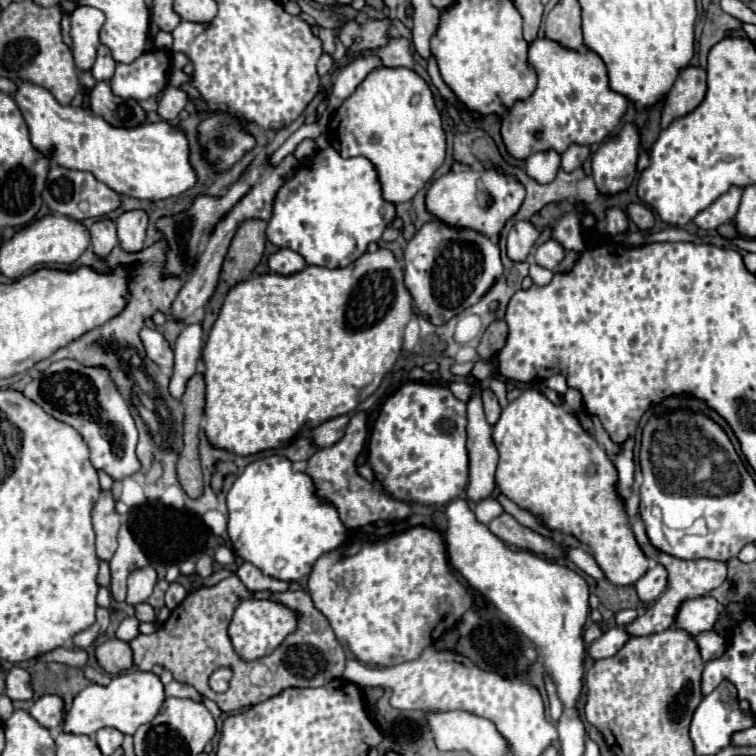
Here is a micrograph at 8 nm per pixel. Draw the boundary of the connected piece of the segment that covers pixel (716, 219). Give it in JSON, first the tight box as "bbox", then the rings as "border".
{"bbox":[694,188,742,230],"border":[[[730,188],[726,194],[722,194],[712,206],[708,206],[706,210],[702,210],[700,214],[696,214],[694,224],[702,230],[716,230],[720,224],[732,222],[738,210],[742,198],[742,190],[740,188]]]}

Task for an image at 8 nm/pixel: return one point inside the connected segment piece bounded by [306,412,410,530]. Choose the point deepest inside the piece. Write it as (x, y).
(359, 502)

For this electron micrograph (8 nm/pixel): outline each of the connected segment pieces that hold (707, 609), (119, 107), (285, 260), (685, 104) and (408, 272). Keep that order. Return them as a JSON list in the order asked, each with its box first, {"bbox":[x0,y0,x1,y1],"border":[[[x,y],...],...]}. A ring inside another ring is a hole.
[{"bbox":[676,596,716,636],"border":[[[700,596],[680,604],[680,610],[676,612],[676,626],[696,636],[704,630],[712,630],[716,616],[716,600],[712,596]]]},{"bbox":[90,82,146,128],"border":[[[98,82],[90,90],[90,108],[112,126],[134,128],[146,120],[146,112],[136,100],[124,100],[112,94],[108,82]]]},{"bbox":[268,248,306,276],"border":[[[282,248],[282,250],[278,250],[276,254],[272,254],[270,260],[268,260],[268,264],[270,264],[270,270],[272,270],[272,272],[282,274],[282,276],[300,272],[300,270],[306,266],[304,258],[302,258],[300,254],[296,254],[296,252],[288,250],[288,248]]]},{"bbox":[662,66,706,128],"border":[[[700,66],[684,68],[666,96],[662,110],[662,128],[668,128],[670,122],[692,112],[704,100],[704,94],[706,94],[706,70]]]},{"bbox":[404,220,502,326],"border":[[[438,220],[424,224],[404,252],[406,288],[416,308],[436,326],[442,326],[468,306],[474,306],[502,272],[500,248],[494,240],[472,230],[448,228]]]}]

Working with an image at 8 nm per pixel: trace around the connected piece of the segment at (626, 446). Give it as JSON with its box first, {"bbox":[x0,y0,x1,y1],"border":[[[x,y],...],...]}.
{"bbox":[616,438,634,498],"border":[[[634,438],[626,440],[622,444],[622,454],[616,458],[616,468],[618,468],[618,494],[620,498],[628,498],[632,492],[632,480],[634,480],[634,460],[632,460],[632,446]]]}

